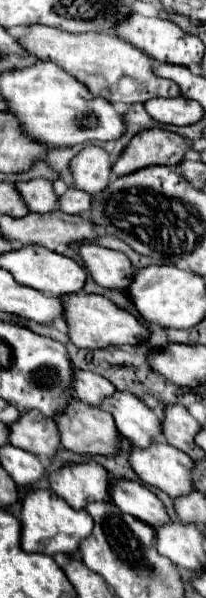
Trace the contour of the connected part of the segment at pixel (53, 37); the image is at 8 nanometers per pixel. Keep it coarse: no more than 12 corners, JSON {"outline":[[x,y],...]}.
{"outline":[[45,24],[17,38],[115,103],[179,96],[139,48]]}

